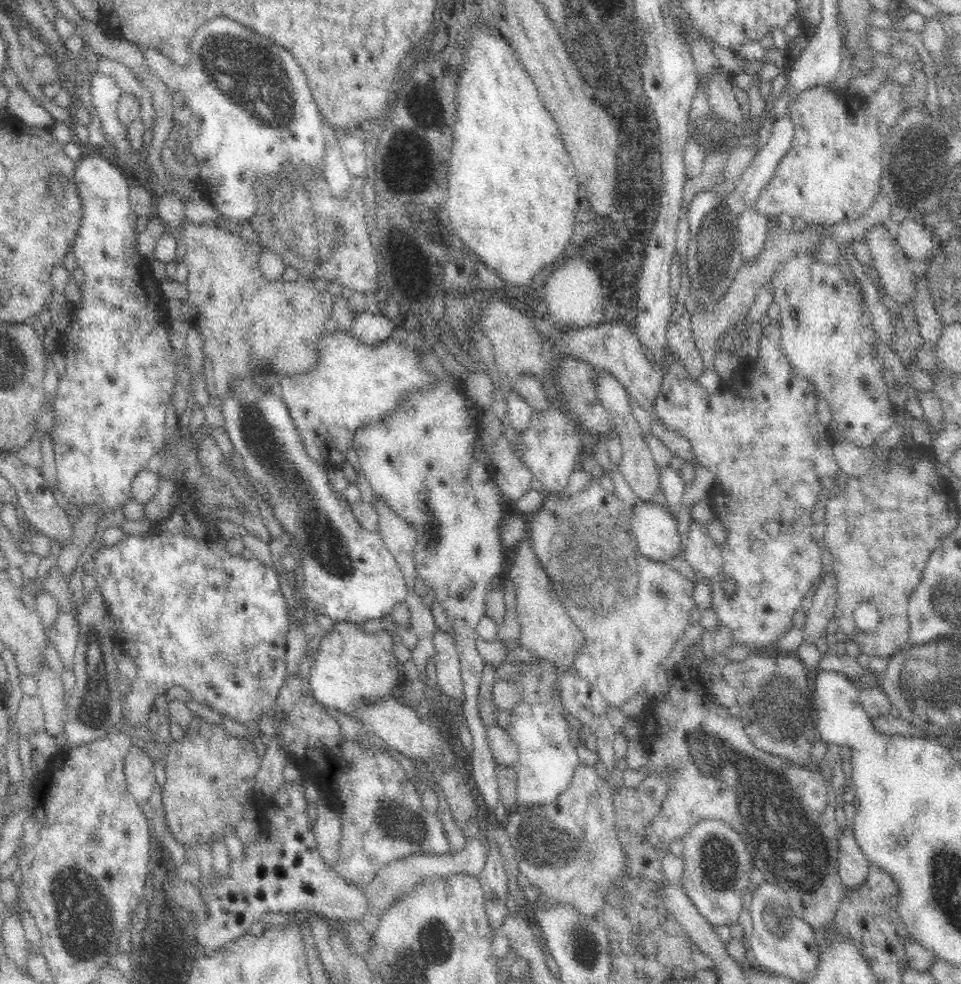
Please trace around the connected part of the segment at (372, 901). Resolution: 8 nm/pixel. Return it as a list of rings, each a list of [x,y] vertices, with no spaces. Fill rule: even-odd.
[[[477,835],[467,841],[464,850],[455,853],[450,852],[448,855],[440,856],[416,853],[385,864],[366,886],[360,887],[362,893],[364,893],[364,897],[366,897],[366,912],[362,914],[362,918],[357,922],[372,916],[378,918],[390,904],[394,904],[396,896],[400,896],[408,888],[414,888],[418,884],[418,880],[424,880],[424,878],[430,878],[430,876],[437,876],[438,878],[448,876],[459,877],[462,874],[477,877],[486,864],[488,851],[488,839],[484,836]]]

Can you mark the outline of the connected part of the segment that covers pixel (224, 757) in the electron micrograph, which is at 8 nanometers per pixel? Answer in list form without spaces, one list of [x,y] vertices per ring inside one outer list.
[[[194,717],[190,728],[181,741],[171,742],[167,752],[167,783],[163,790],[163,808],[173,838],[180,844],[194,844],[199,840],[210,841],[210,836],[222,836],[226,824],[236,825],[240,818],[240,804],[246,796],[251,796],[256,784],[256,776],[261,762],[251,741],[244,737],[229,735],[222,725],[212,725],[208,721],[200,721]]]

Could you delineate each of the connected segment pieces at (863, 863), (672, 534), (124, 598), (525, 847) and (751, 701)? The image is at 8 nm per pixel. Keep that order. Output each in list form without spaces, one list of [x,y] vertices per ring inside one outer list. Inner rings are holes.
[[[844,827],[838,834],[838,874],[844,886],[854,889],[864,884],[869,860],[855,839],[853,829]]]
[[[637,500],[629,526],[632,527],[640,555],[669,563],[678,560],[683,541],[678,534],[675,518],[667,512],[664,504],[654,500]]]
[[[176,424],[176,429],[173,431],[170,439],[162,442],[162,446],[158,448],[157,454],[162,458],[167,453],[178,454],[178,465],[176,466],[175,475],[171,479],[177,491],[177,504],[172,515],[162,520],[162,522],[158,522],[158,528],[154,532],[150,532],[149,535],[126,535],[120,544],[114,546],[114,548],[109,550],[101,546],[100,550],[93,556],[96,561],[92,571],[93,578],[103,594],[108,613],[114,620],[118,638],[124,640],[125,645],[122,648],[128,653],[128,656],[132,657],[136,667],[136,676],[131,684],[130,692],[124,696],[125,704],[123,706],[123,714],[127,716],[127,719],[135,727],[142,720],[147,720],[148,712],[150,712],[150,706],[154,703],[154,699],[157,696],[164,696],[174,687],[188,691],[190,700],[194,700],[194,702],[198,702],[198,704],[203,706],[210,706],[221,718],[230,719],[230,721],[247,726],[250,722],[259,722],[262,716],[272,716],[273,708],[276,706],[281,688],[286,680],[287,637],[290,634],[291,619],[289,618],[288,604],[280,591],[280,583],[278,581],[280,575],[274,565],[264,565],[256,557],[246,560],[242,554],[232,554],[232,552],[228,551],[228,539],[219,534],[218,523],[222,520],[220,512],[234,507],[234,493],[232,493],[232,489],[226,483],[214,479],[210,475],[210,469],[204,467],[204,463],[200,461],[199,450],[202,439],[196,438],[194,436],[195,433],[196,430],[189,429],[189,425],[179,427]],[[183,428],[186,428],[186,433],[181,435],[180,431]]]
[[[580,763],[576,766],[576,772],[572,777],[571,783],[568,788],[556,799],[554,804],[548,806],[520,809],[509,811],[506,822],[504,823],[504,829],[507,831],[512,849],[514,849],[514,856],[516,861],[518,861],[518,872],[521,872],[528,878],[530,882],[530,888],[537,889],[544,896],[548,896],[548,900],[552,904],[562,904],[574,907],[582,917],[596,917],[600,913],[602,906],[606,899],[606,894],[608,894],[608,888],[612,888],[612,880],[616,880],[616,874],[622,872],[624,868],[624,852],[622,852],[622,847],[616,839],[616,831],[614,831],[614,807],[612,807],[612,795],[614,791],[610,790],[608,783],[604,781],[601,777],[598,777],[597,769],[589,768],[588,766]]]
[[[794,653],[754,654],[741,661],[727,662],[722,679],[736,691],[735,702],[740,705],[740,723],[746,737],[754,747],[779,756],[796,766],[810,766],[810,751],[818,740],[815,729],[817,712],[813,705],[813,692],[808,688],[807,668]]]

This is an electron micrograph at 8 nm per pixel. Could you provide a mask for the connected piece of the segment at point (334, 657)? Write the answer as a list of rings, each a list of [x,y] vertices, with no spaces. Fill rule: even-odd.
[[[336,623],[336,628],[321,640],[310,664],[307,680],[312,697],[323,707],[348,715],[352,714],[352,704],[356,700],[380,700],[384,696],[393,696],[406,702],[405,685],[396,677],[398,662],[392,655],[393,635],[388,632],[364,634],[354,623]]]

